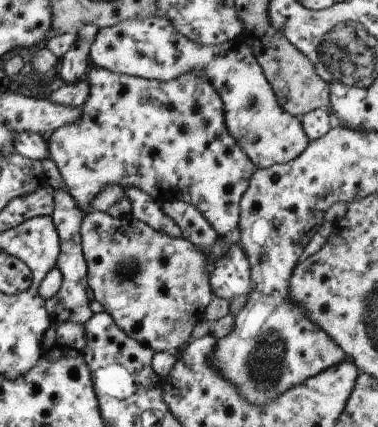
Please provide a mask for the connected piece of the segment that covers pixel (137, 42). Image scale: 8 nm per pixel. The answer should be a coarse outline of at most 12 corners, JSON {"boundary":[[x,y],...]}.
{"boundary":[[165,17],[97,31],[91,65],[161,82],[197,70],[257,169],[310,143],[253,49]]}

